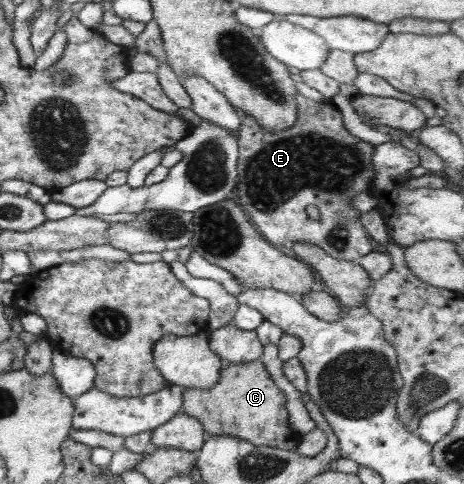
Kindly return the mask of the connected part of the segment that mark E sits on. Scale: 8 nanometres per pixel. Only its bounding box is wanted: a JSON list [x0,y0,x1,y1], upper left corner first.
[234,92,375,262]

